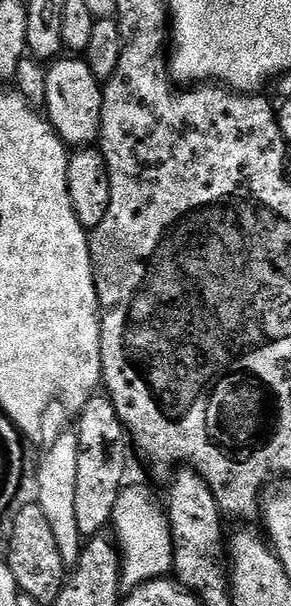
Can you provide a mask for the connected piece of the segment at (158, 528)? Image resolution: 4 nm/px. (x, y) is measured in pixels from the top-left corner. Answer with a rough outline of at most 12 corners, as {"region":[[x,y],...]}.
{"region":[[122,487],[112,528],[121,583],[170,575],[166,513],[143,489]]}

